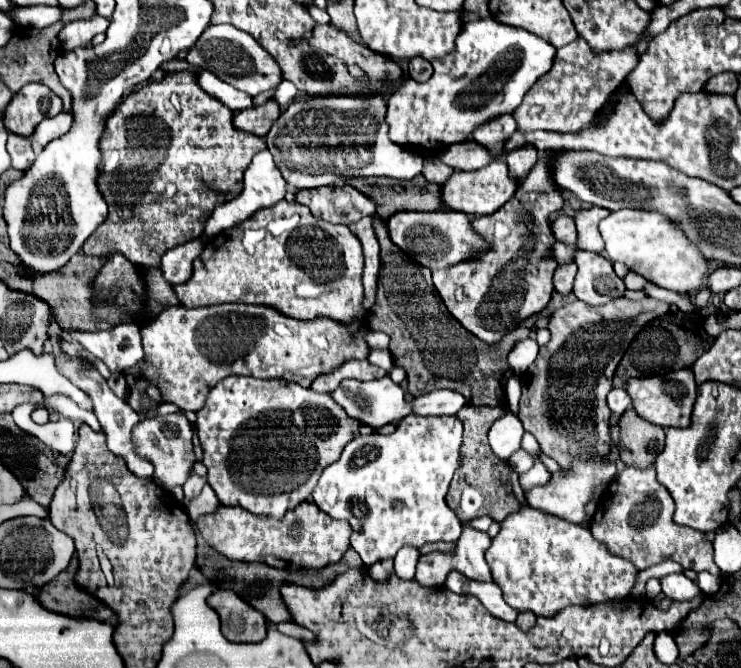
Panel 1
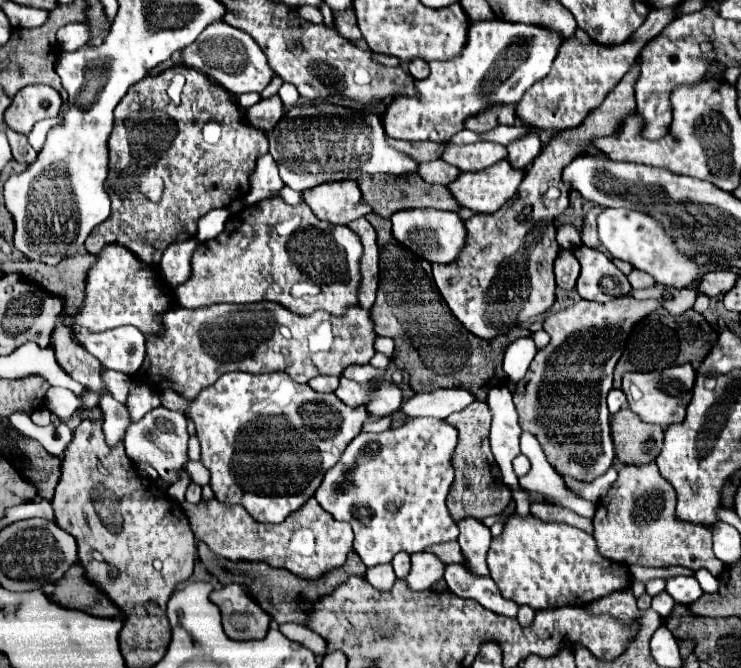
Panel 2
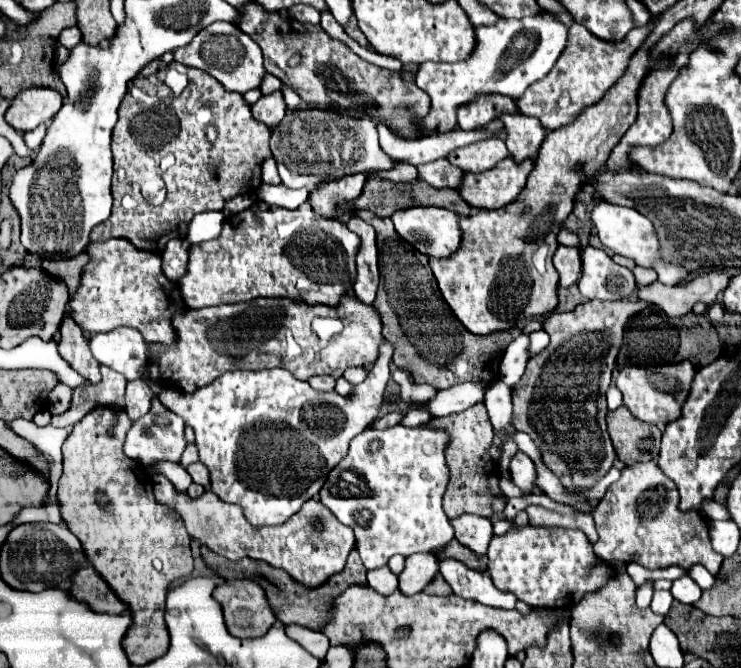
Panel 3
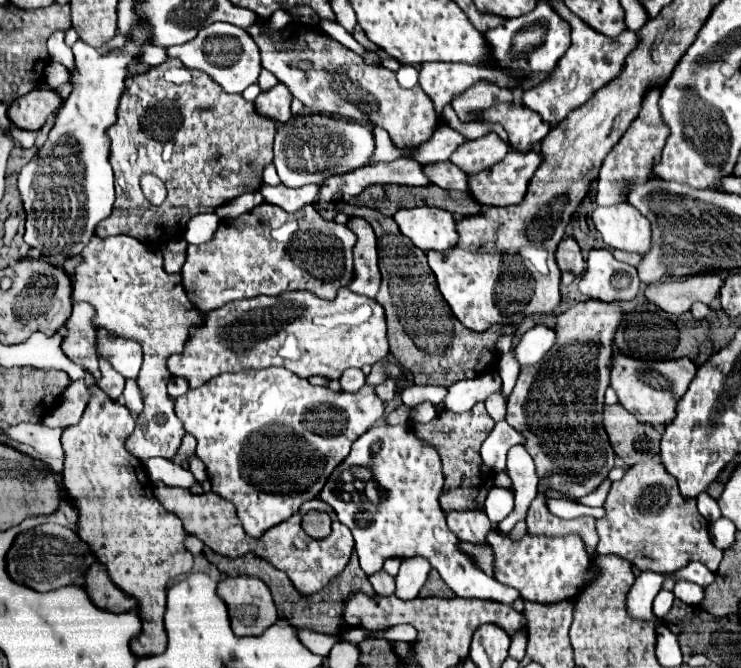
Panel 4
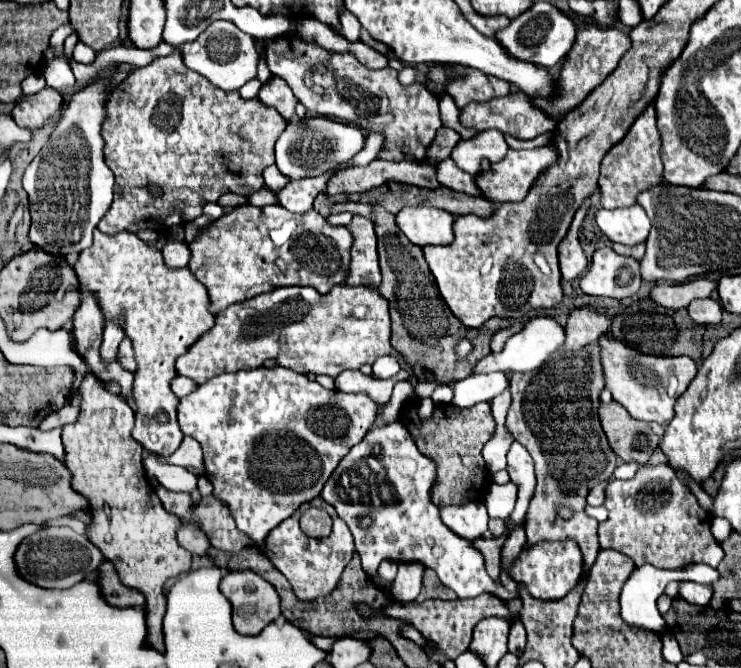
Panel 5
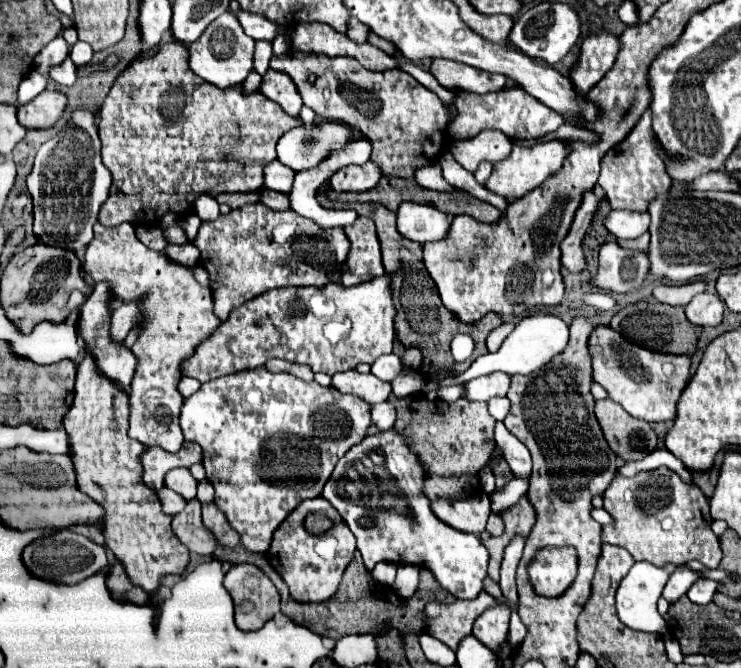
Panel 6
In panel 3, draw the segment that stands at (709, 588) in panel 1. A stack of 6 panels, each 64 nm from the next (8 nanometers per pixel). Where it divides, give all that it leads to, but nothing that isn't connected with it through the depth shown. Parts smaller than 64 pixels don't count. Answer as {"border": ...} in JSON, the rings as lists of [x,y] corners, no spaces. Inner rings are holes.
{"border":[[[694,564],[694,568],[690,568],[688,574],[692,576],[692,580],[696,580],[700,584],[702,590],[706,590],[706,588],[710,588],[714,584],[714,576],[700,564]]]}

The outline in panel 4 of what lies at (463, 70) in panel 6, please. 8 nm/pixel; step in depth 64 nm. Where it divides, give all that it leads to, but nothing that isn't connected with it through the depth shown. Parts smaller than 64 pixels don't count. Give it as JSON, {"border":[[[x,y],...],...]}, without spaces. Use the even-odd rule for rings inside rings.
{"border":[[[478,80],[478,84],[474,84],[474,88],[466,88],[466,92],[462,92],[462,96],[456,96],[452,100],[452,108],[456,110],[456,114],[462,122],[470,122],[472,114],[482,112],[496,102],[512,102],[512,90],[498,88],[496,84],[490,84],[486,80]]]}

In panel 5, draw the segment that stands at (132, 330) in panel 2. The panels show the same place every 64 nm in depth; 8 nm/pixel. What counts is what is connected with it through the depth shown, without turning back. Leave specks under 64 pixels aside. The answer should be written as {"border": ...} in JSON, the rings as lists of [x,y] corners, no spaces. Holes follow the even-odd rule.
{"border":[[[124,338],[122,340],[122,344],[120,344],[120,348],[118,348],[118,360],[120,360],[120,364],[122,364],[126,370],[130,370],[130,372],[136,370],[136,360],[134,360],[132,340],[130,340],[130,338]]]}

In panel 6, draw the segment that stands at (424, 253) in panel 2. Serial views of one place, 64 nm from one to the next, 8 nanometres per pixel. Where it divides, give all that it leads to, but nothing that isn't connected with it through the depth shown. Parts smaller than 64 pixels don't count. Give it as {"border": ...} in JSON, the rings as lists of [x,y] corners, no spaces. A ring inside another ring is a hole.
{"border":[[[402,202],[398,212],[398,232],[420,244],[440,240],[450,228],[450,216],[438,208],[422,206],[416,202]]]}

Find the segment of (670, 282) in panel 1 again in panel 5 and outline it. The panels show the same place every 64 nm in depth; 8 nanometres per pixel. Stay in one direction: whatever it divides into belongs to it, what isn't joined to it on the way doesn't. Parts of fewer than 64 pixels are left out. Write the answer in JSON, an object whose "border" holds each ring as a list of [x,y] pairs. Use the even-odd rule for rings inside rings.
{"border":[[[642,206],[600,210],[596,214],[596,224],[612,242],[630,246],[646,240],[650,232],[650,218],[646,216]]]}

